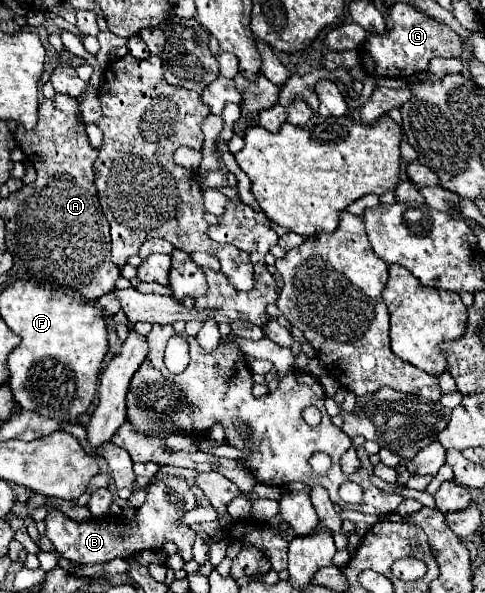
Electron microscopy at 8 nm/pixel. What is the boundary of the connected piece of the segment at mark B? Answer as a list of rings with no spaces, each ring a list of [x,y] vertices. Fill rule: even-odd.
[[[164,477],[158,481],[152,481],[146,491],[146,501],[140,509],[136,509],[136,523],[127,523],[115,517],[104,519],[88,519],[88,521],[74,521],[62,511],[48,511],[44,523],[46,523],[46,537],[52,541],[54,549],[60,557],[82,563],[82,565],[94,565],[94,563],[106,563],[110,559],[122,557],[122,555],[134,555],[144,549],[160,549],[162,543],[172,541],[178,545],[178,553],[184,561],[192,559],[192,543],[194,543],[194,531],[190,531],[188,525],[178,525],[178,519],[196,507],[196,497],[190,489],[190,485],[182,477]]]

